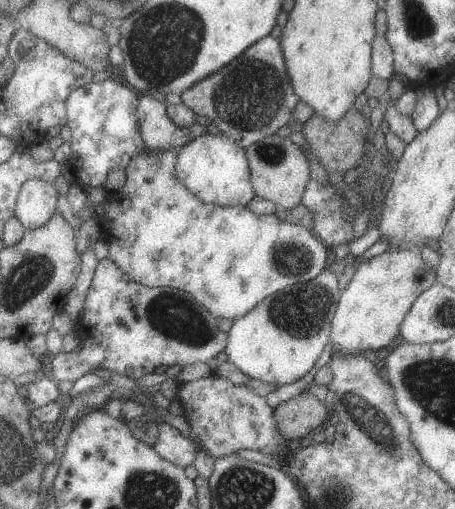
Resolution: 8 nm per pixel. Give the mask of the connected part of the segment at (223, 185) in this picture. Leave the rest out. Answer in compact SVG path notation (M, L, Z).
M205 133L178 148L175 176L201 202L213 206L246 206L256 195L250 178L246 149L225 134Z

